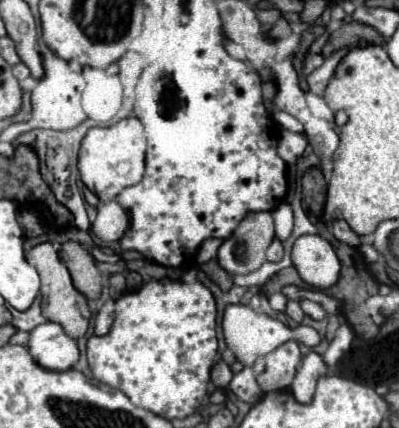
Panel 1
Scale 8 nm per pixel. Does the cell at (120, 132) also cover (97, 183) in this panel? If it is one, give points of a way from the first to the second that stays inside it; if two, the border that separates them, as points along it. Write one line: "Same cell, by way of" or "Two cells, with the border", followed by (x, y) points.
Same cell, by way of (99, 173)

